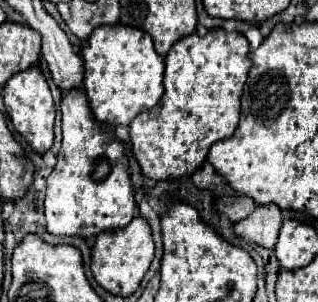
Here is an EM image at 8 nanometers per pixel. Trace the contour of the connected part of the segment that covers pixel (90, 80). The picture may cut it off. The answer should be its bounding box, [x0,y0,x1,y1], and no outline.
[84,24,164,126]

